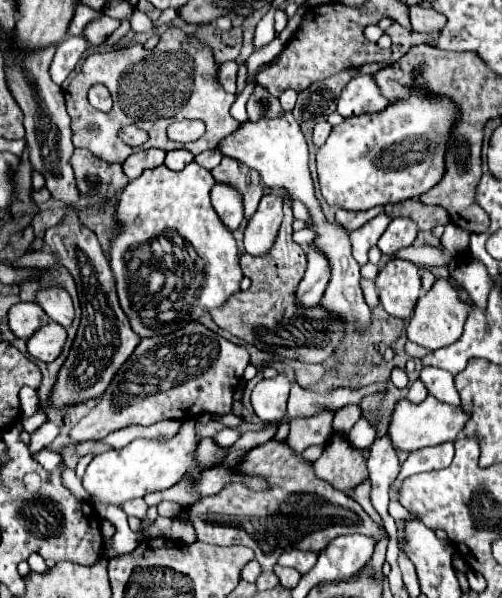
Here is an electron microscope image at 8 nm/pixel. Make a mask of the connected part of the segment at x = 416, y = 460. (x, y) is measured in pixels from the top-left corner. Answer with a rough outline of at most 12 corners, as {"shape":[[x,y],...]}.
{"shape":[[454,442],[408,454],[390,487],[391,500],[406,476],[440,470],[454,458]]}

